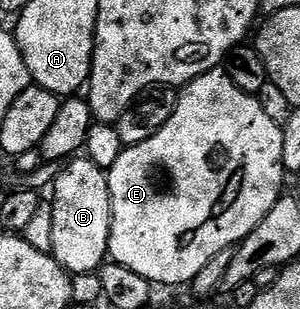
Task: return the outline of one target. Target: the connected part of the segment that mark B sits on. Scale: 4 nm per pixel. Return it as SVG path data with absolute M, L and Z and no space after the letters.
M79 155L68 160L53 182L55 198L49 201L53 211L53 247L51 253L68 274L94 273L108 260L111 234L111 196L104 169Z

